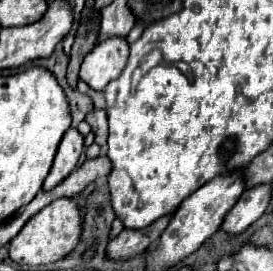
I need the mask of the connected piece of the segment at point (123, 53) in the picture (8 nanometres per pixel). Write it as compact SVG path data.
M111 38L95 46L81 64L79 78L93 90L103 90L111 80L119 78L129 58L129 44L123 38Z

